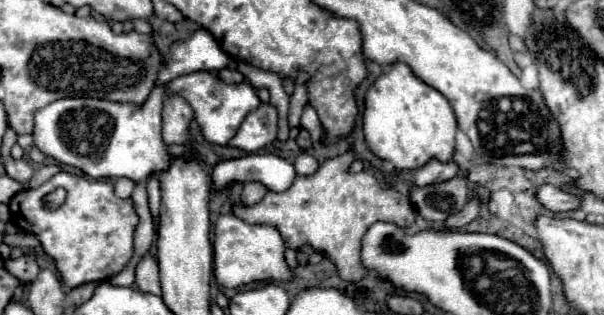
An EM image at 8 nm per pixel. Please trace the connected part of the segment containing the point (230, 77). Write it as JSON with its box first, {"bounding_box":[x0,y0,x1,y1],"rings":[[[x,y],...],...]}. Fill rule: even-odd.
{"bounding_box":[219,68,243,84],"rings":[[[231,68],[219,70],[219,78],[223,82],[227,82],[227,84],[239,84],[239,82],[243,82],[243,74],[239,70],[231,70]]]}

